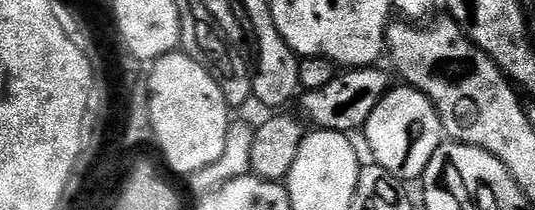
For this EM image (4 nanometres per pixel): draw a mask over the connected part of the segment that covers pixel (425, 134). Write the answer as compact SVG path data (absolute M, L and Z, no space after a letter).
M403 83L388 89L385 99L377 103L373 115L369 115L365 126L367 145L371 148L374 164L389 171L392 177L400 182L418 182L423 176L425 167L429 167L429 159L433 159L433 151L444 144L443 124L433 107L433 103L421 91Z

